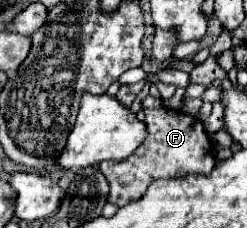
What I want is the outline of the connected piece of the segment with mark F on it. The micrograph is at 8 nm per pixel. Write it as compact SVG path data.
M159 107L159 109L145 109L145 123L147 123L147 139L135 153L123 161L103 161L101 173L105 173L111 191L109 203L125 207L131 201L137 201L147 191L149 183L155 179L175 179L185 177L191 173L209 175L215 167L215 157L211 149L211 141L203 123L197 117L191 117L183 111Z

